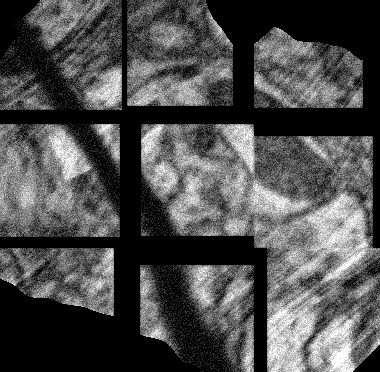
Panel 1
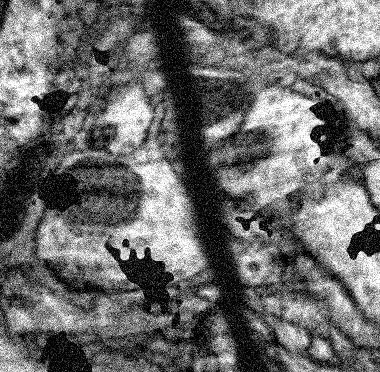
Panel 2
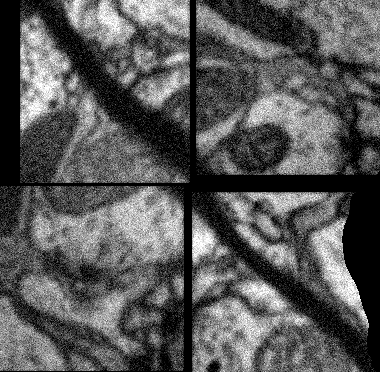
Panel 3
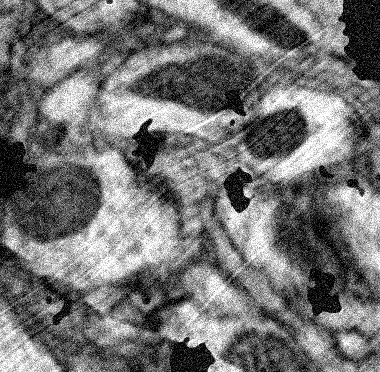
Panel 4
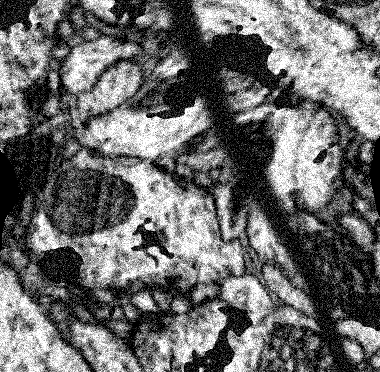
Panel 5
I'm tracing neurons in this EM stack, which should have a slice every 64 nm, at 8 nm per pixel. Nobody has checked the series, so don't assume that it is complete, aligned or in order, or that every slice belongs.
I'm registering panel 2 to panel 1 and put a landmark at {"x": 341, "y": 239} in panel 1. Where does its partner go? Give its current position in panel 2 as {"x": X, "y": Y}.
{"x": 292, "y": 119}

